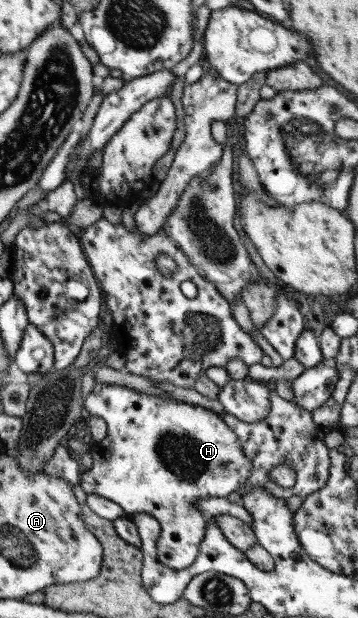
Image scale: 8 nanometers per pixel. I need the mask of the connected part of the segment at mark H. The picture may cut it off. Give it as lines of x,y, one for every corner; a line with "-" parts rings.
96,383
83,400
83,407
89,417
101,418
107,429
106,436
93,442
88,449
92,464
79,475
80,488
86,495
95,494
119,504
124,516
146,513
149,520
159,526
156,559
168,570
183,571
196,559
198,546
205,536
205,517
195,506
197,498
224,498
247,483
252,463
246,458
236,434
211,410
174,397
165,400
153,394
136,392
125,386

